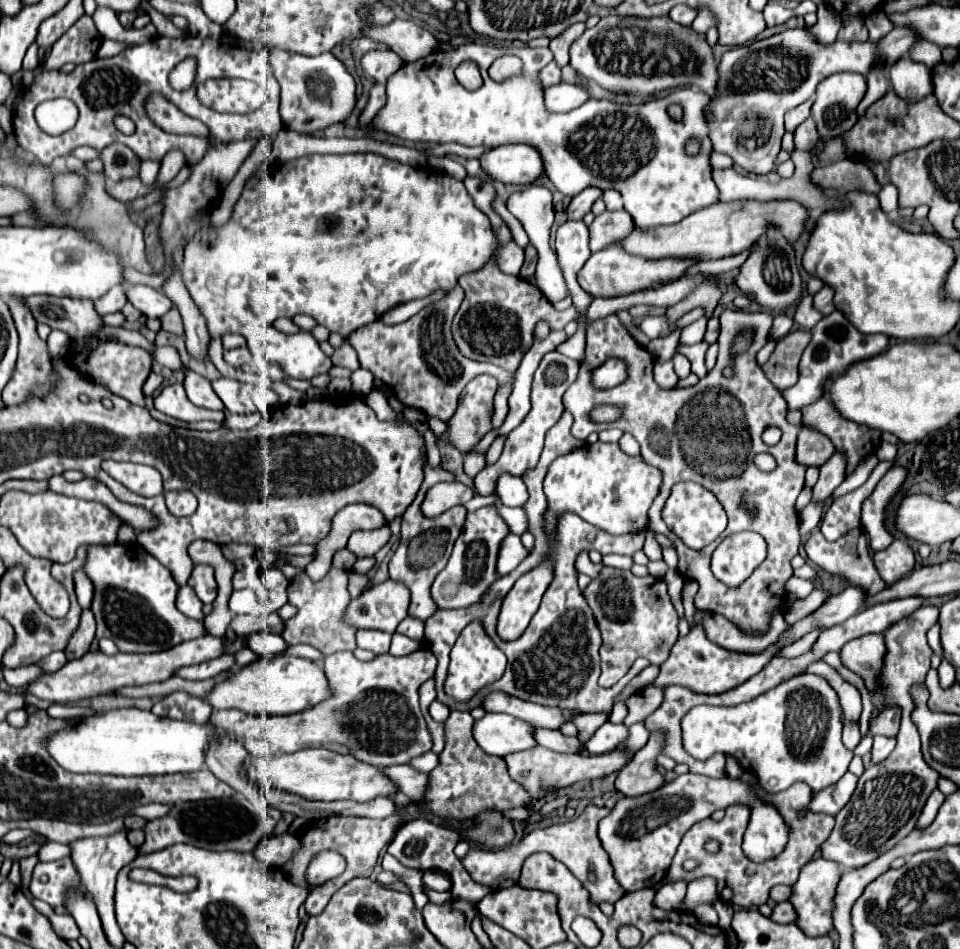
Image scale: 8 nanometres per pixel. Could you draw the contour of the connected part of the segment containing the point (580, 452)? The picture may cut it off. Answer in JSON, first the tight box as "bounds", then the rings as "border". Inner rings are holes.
{"bounds":[544,441,662,535],"border":[[[596,441],[594,445],[584,445],[582,449],[576,449],[564,457],[558,457],[546,473],[544,493],[548,497],[549,508],[544,517],[545,529],[556,531],[557,517],[562,514],[562,511],[570,511],[598,529],[608,531],[610,535],[640,533],[648,527],[648,509],[652,501],[658,497],[660,487],[662,487],[662,471],[646,463],[640,455],[636,457],[626,455],[618,443]]]}

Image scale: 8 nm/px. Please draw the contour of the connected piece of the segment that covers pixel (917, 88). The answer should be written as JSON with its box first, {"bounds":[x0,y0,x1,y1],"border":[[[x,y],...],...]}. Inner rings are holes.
{"bounds":[890,57,932,103],"border":[[[908,57],[898,59],[890,67],[890,81],[896,95],[910,103],[932,95],[930,69],[924,63],[916,63]]]}

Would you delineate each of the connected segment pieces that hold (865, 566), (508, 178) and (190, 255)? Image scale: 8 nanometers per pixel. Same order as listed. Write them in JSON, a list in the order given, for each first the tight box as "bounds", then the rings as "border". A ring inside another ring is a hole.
[{"bounds":[804,527,888,595],"border":[[[860,527],[858,529],[852,529],[850,533],[846,533],[846,537],[840,537],[834,543],[826,541],[820,531],[814,531],[808,537],[808,541],[804,543],[804,549],[806,549],[808,559],[812,559],[812,563],[816,563],[816,565],[830,565],[830,571],[828,573],[848,577],[854,585],[860,585],[868,595],[876,595],[878,591],[882,591],[882,589],[888,587],[888,583],[882,581],[878,569],[874,569],[874,563],[872,563],[870,551],[868,551],[866,535],[864,535],[864,531]]]},{"bounds":[480,145,544,185],"border":[[[500,145],[484,153],[480,163],[490,177],[502,183],[530,185],[544,177],[542,155],[532,145]]]},{"bounds":[184,153,524,379],"border":[[[376,153],[306,155],[306,157],[300,157],[300,159],[292,159],[292,161],[279,164],[271,163],[268,159],[268,163],[264,163],[264,167],[258,169],[258,173],[255,173],[246,181],[242,197],[236,203],[232,219],[226,223],[226,227],[210,229],[210,225],[206,223],[202,227],[202,231],[198,233],[198,237],[194,237],[194,241],[186,247],[186,253],[184,253],[184,283],[186,283],[192,299],[198,301],[198,307],[200,307],[202,315],[208,321],[210,337],[226,335],[226,333],[239,333],[245,337],[247,347],[251,351],[252,356],[255,356],[255,350],[265,350],[264,357],[266,360],[280,363],[282,369],[290,377],[294,377],[294,379],[312,379],[316,375],[328,373],[334,365],[348,367],[348,369],[356,371],[360,367],[358,365],[358,357],[356,357],[354,351],[350,351],[348,341],[344,341],[344,345],[334,351],[334,355],[332,355],[334,363],[332,363],[330,357],[324,355],[324,351],[320,349],[320,343],[312,337],[312,333],[300,331],[296,335],[286,335],[286,333],[276,331],[274,325],[272,325],[270,333],[262,334],[262,323],[274,323],[278,317],[294,317],[298,313],[306,313],[310,317],[314,317],[320,325],[324,325],[326,329],[336,331],[336,333],[340,333],[346,339],[354,329],[378,321],[386,311],[390,311],[392,307],[396,307],[400,303],[406,303],[406,301],[412,301],[412,299],[424,299],[430,293],[434,293],[436,289],[446,289],[446,291],[454,289],[456,283],[458,283],[458,277],[462,273],[478,269],[480,265],[484,265],[490,259],[490,249],[496,249],[496,261],[498,261],[498,267],[500,267],[502,273],[520,277],[520,269],[522,269],[522,263],[524,263],[522,261],[522,251],[524,249],[518,247],[514,241],[510,241],[506,247],[498,247],[496,241],[494,241],[494,235],[490,231],[488,217],[482,215],[482,211],[476,209],[474,203],[456,203],[454,201],[456,197],[470,197],[463,181],[458,181],[458,179],[444,175],[444,173],[436,173],[436,171],[430,173],[428,169],[418,169],[418,167],[412,167],[412,165],[404,165],[404,163],[396,161],[396,159],[386,159],[386,157],[376,155]],[[259,337],[268,337],[268,343],[262,343],[264,339]]]}]

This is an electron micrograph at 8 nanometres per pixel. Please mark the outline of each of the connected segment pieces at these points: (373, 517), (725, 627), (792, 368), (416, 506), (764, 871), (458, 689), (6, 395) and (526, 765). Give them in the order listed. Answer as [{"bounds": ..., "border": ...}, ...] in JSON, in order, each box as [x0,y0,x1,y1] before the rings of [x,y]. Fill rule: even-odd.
[{"bounds":[306,505,388,579],"border":[[[348,505],[348,507],[344,507],[334,517],[330,535],[324,541],[318,543],[318,557],[316,557],[316,561],[312,561],[306,567],[306,573],[312,579],[324,577],[324,573],[328,571],[328,567],[332,563],[332,555],[338,549],[346,547],[346,541],[348,541],[350,533],[380,529],[386,523],[388,521],[386,521],[384,513],[378,511],[378,509],[374,509],[374,507],[368,507],[368,505]]]},{"bounds":[702,613,790,653],"border":[[[706,613],[702,625],[710,641],[714,641],[716,645],[722,645],[724,649],[734,649],[738,653],[762,653],[762,649],[768,649],[770,645],[778,643],[778,637],[782,637],[782,633],[790,629],[784,617],[778,617],[778,615],[772,619],[770,631],[758,637],[742,633],[732,621],[720,615]]]},{"bounds":[762,329,810,391],"border":[[[798,329],[794,333],[788,333],[778,341],[772,357],[762,365],[764,375],[778,391],[784,391],[794,385],[794,381],[798,381],[798,365],[808,343],[810,331]]]},{"bounds":[390,465,468,621],"border":[[[428,465],[424,467],[424,471],[426,471],[426,479],[424,479],[422,489],[418,491],[414,503],[406,509],[406,513],[402,517],[402,539],[400,539],[400,545],[394,553],[394,557],[390,559],[390,579],[402,581],[410,589],[408,615],[414,619],[420,619],[420,621],[426,621],[428,617],[432,617],[438,611],[438,607],[434,605],[434,599],[430,597],[430,585],[434,583],[436,575],[446,567],[446,561],[452,553],[452,545],[454,545],[456,537],[460,535],[462,525],[466,521],[466,513],[468,513],[464,505],[458,505],[458,507],[452,507],[434,519],[422,517],[420,501],[424,499],[428,485],[434,485],[438,481],[446,481],[446,475],[450,475],[448,471],[442,471],[440,467],[432,469]]]},{"bounds":[664,772,834,909],"border":[[[744,772],[739,779],[743,781],[754,781],[756,787],[758,787],[758,795],[760,795],[762,799],[778,803],[784,821],[790,825],[790,841],[788,841],[786,849],[784,849],[778,857],[774,857],[774,859],[770,859],[770,861],[766,861],[766,863],[762,863],[762,865],[752,863],[752,861],[742,853],[742,835],[744,835],[746,827],[748,827],[750,811],[748,811],[746,807],[742,807],[742,805],[732,805],[732,807],[726,809],[726,815],[724,815],[722,821],[712,821],[712,819],[700,821],[698,825],[694,825],[694,827],[684,835],[684,839],[682,839],[682,843],[680,843],[680,847],[678,847],[678,853],[676,853],[676,857],[674,857],[674,861],[672,861],[670,869],[668,869],[668,875],[664,877],[664,883],[674,883],[674,881],[686,881],[686,883],[690,883],[690,881],[700,879],[700,877],[714,877],[716,883],[718,883],[718,895],[720,895],[720,899],[722,899],[724,903],[728,903],[728,905],[732,905],[732,907],[742,907],[742,909],[756,909],[758,905],[762,905],[762,903],[768,901],[770,889],[772,889],[774,885],[780,885],[780,883],[784,883],[784,885],[794,885],[794,881],[798,881],[798,873],[802,871],[802,867],[812,861],[814,853],[816,853],[816,851],[820,849],[820,845],[830,837],[830,833],[832,833],[832,829],[834,829],[834,817],[832,817],[832,815],[822,815],[822,813],[812,813],[812,811],[808,809],[808,803],[812,801],[812,789],[810,789],[806,783],[794,783],[788,791],[782,791],[782,793],[776,793],[776,795],[768,795],[758,784],[756,776]],[[710,839],[714,839],[714,841],[720,843],[720,849],[718,849],[716,853],[708,853],[708,851],[704,849],[706,841],[710,841]],[[686,859],[698,859],[698,861],[700,861],[700,867],[694,869],[694,871],[686,871],[686,869],[682,867],[682,863],[684,863]]]},{"bounds":[446,621,506,701],"border":[[[472,621],[466,625],[466,629],[460,633],[452,653],[450,653],[450,669],[448,669],[448,679],[446,679],[446,693],[452,695],[458,701],[470,699],[478,689],[484,685],[496,681],[502,677],[506,667],[506,655],[496,649],[494,641],[486,637],[486,631],[482,629],[480,621]]]},{"bounds":[2,297,60,407],"border":[[[12,297],[8,307],[14,317],[18,335],[20,335],[20,351],[18,351],[18,361],[16,361],[14,373],[8,381],[8,385],[4,387],[2,401],[6,407],[14,407],[14,405],[22,405],[22,401],[28,401],[30,397],[46,397],[50,391],[54,391],[60,377],[58,377],[58,371],[52,367],[46,343],[36,333],[36,321],[34,321],[32,313],[22,305],[22,301],[18,301],[18,297]]]},{"bounds":[504,745,632,799],"border":[[[536,745],[534,749],[510,753],[504,757],[510,777],[514,781],[518,781],[520,785],[524,785],[524,789],[530,791],[538,799],[542,799],[546,793],[570,787],[576,781],[586,779],[586,777],[612,775],[612,773],[620,771],[626,763],[630,763],[630,759],[632,759],[632,753],[628,749],[618,749],[618,751],[610,751],[604,755],[582,755],[582,753],[556,753],[556,751],[540,747],[540,745]]]}]

